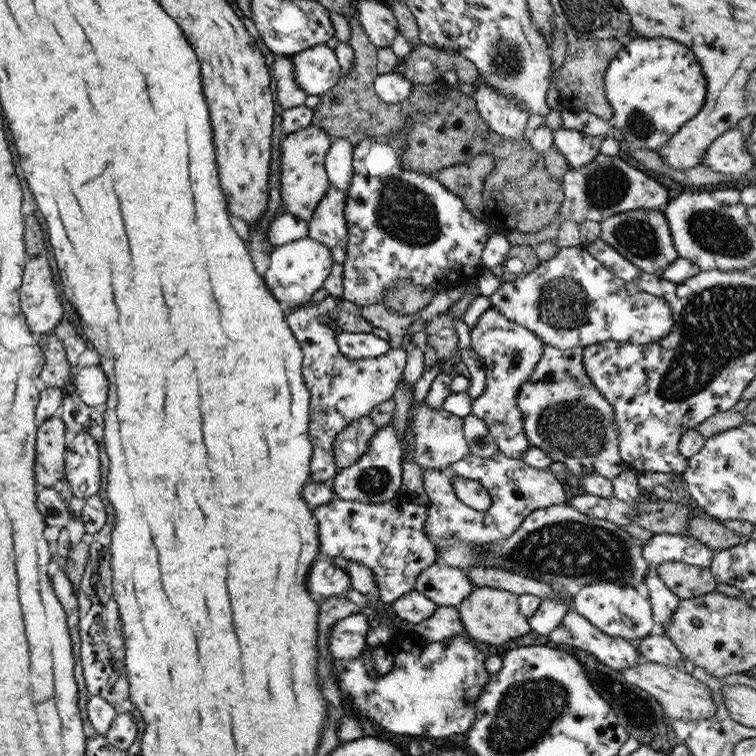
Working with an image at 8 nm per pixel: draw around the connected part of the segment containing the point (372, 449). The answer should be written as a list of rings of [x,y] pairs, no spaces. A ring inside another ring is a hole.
[[[393,416],[389,423],[377,430],[370,439],[367,450],[357,458],[357,462],[347,468],[337,470],[329,481],[334,498],[367,503],[381,503],[393,498],[400,490],[402,452],[393,435]]]

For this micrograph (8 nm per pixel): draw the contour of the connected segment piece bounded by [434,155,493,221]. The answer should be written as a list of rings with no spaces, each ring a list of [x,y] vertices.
[[[477,155],[463,165],[451,165],[439,169],[435,179],[453,195],[459,197],[469,214],[480,221],[484,219],[482,201],[483,178],[493,166],[491,155]]]

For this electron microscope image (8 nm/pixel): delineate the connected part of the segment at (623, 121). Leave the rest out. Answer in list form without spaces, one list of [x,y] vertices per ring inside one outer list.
[[[629,37],[623,41],[621,50],[604,72],[604,95],[612,109],[608,122],[619,130],[623,144],[628,147],[657,150],[669,137],[674,136],[681,125],[701,110],[705,101],[705,86],[705,75],[694,54],[686,46],[670,38]]]

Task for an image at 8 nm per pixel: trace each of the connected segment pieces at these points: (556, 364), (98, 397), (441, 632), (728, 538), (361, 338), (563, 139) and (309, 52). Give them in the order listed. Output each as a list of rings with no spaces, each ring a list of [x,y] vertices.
[[[544,346],[541,357],[534,367],[529,379],[519,386],[515,405],[521,411],[523,433],[531,447],[537,448],[547,454],[555,463],[563,463],[571,470],[573,477],[589,473],[591,469],[605,477],[607,480],[615,478],[621,471],[629,468],[619,458],[617,451],[616,431],[613,420],[613,408],[601,396],[597,388],[592,387],[582,364],[582,348],[558,349]]]
[[[98,367],[81,368],[72,374],[75,394],[87,406],[102,409],[109,391],[109,382]]]
[[[436,606],[429,618],[415,625],[414,632],[428,642],[437,642],[457,636],[457,634],[463,634],[463,636],[466,634],[459,621],[457,608],[451,606]]]
[[[695,516],[687,522],[685,535],[697,539],[713,552],[741,543],[741,535],[721,525],[721,521],[702,516]]]
[[[341,331],[335,335],[335,341],[339,352],[348,360],[377,358],[390,349],[387,341],[370,333],[353,334]]]
[[[561,127],[553,132],[552,144],[565,158],[567,168],[580,169],[598,153],[602,139],[575,129]]]
[[[317,45],[291,54],[293,79],[307,96],[325,93],[339,80],[340,68],[334,56],[334,50],[326,45]]]

